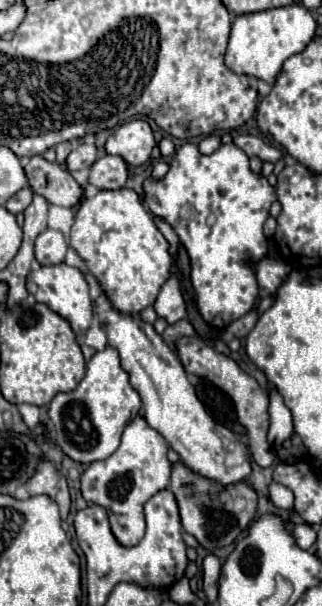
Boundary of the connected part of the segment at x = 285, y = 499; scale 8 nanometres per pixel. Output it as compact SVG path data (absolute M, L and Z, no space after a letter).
M272 481L268 485L268 495L270 495L270 501L274 503L274 507L278 507L278 509L292 509L294 497L292 497L292 491L288 487Z

